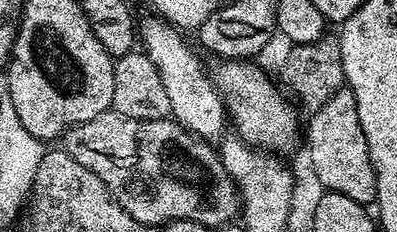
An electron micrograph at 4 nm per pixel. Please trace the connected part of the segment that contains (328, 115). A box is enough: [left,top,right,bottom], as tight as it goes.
[308,87,377,206]

